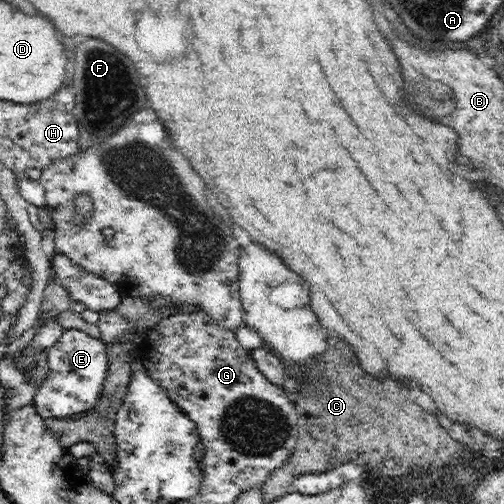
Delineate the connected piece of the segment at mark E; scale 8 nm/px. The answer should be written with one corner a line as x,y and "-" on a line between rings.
66,329
62,339
47,351
47,364
49,374
32,403
43,420
84,414
96,407
109,370
107,346
101,340
79,329

